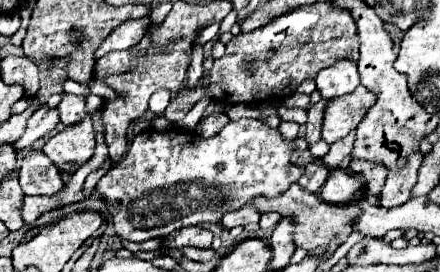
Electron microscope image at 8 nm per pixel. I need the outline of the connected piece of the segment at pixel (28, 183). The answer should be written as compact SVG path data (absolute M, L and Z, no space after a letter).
M29 152L19 170L19 182L27 196L51 196L63 188L63 178L43 152Z

